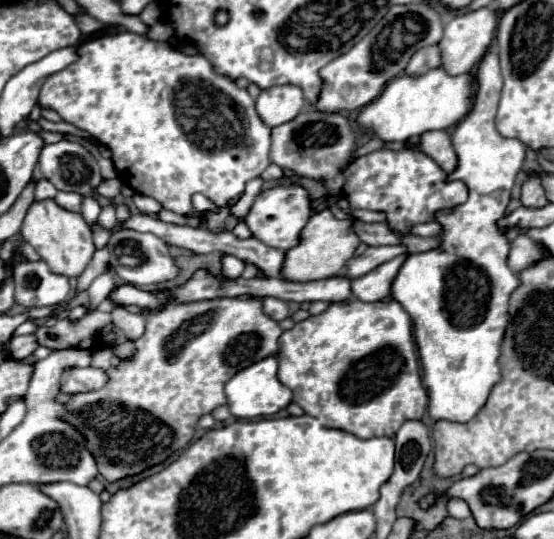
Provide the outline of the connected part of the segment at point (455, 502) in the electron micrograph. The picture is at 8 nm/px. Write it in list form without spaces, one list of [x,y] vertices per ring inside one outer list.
[[[452,497],[452,499],[448,499],[448,515],[456,517],[456,519],[464,519],[464,517],[470,517],[470,509],[468,509],[466,501]]]

